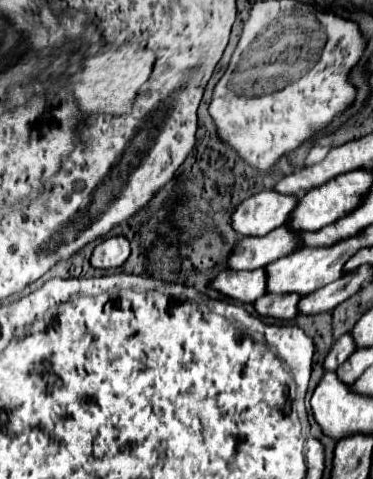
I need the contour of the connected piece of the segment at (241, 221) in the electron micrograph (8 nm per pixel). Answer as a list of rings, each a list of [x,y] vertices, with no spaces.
[[[275,190],[259,192],[241,202],[233,212],[233,228],[243,236],[263,236],[279,224],[285,224],[291,218],[293,208],[297,208],[295,196],[279,194]]]

